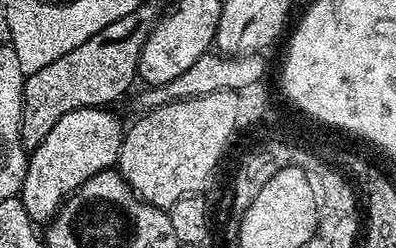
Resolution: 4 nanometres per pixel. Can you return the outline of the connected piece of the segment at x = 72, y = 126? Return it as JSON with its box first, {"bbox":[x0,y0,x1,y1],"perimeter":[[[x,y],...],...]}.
{"bbox":[20,107,124,225],"perimeter":[[[104,107],[81,108],[72,110],[72,114],[64,114],[64,118],[60,118],[60,122],[56,122],[56,126],[52,126],[52,130],[48,130],[48,134],[42,140],[39,148],[35,148],[29,153],[20,199],[24,210],[28,210],[30,219],[34,221],[35,225],[45,225],[56,215],[63,200],[84,182],[88,182],[88,178],[92,178],[97,172],[113,169],[117,165],[124,135],[124,124],[121,124],[110,112],[113,111],[109,107]]]}

